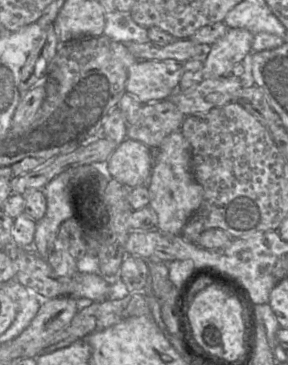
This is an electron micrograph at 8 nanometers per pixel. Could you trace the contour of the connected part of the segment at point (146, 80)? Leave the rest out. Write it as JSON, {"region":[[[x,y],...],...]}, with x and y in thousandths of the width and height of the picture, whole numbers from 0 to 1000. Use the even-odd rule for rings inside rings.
{"region":[[[479,164],[448,192],[434,249],[493,285],[583,271],[618,241],[632,173]]]}

